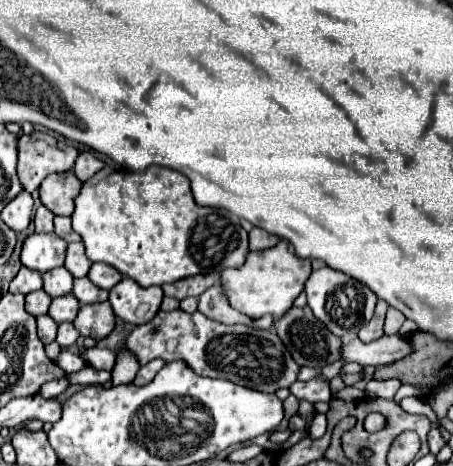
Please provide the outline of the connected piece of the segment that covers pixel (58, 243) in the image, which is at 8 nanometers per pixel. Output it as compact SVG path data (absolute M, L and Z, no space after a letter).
M32 233L22 245L22 263L34 271L46 273L54 267L64 265L66 241L56 233Z

